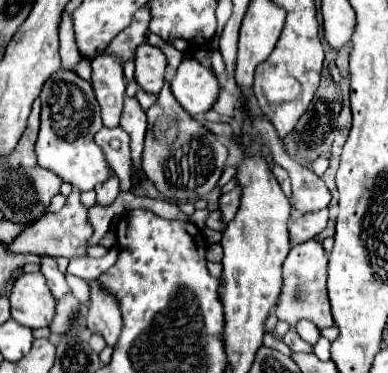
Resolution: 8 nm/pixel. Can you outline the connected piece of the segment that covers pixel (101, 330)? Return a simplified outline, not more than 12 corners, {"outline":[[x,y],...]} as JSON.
{"outline":[[90,280],[88,330],[116,346],[122,318],[116,298]]}

